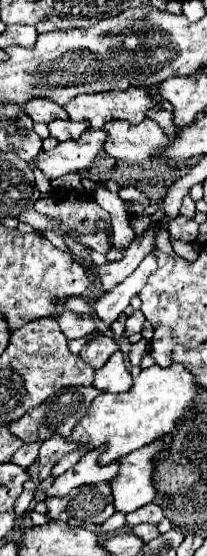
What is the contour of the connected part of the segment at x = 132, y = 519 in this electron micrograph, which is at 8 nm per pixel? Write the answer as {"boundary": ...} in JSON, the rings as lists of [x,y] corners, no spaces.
{"boundary":[[[152,502],[152,504],[146,504],[146,506],[142,506],[142,508],[134,510],[134,512],[130,512],[130,514],[126,516],[126,524],[128,524],[128,526],[136,526],[136,524],[142,524],[142,522],[158,524],[162,518],[164,518],[162,508]]]}

